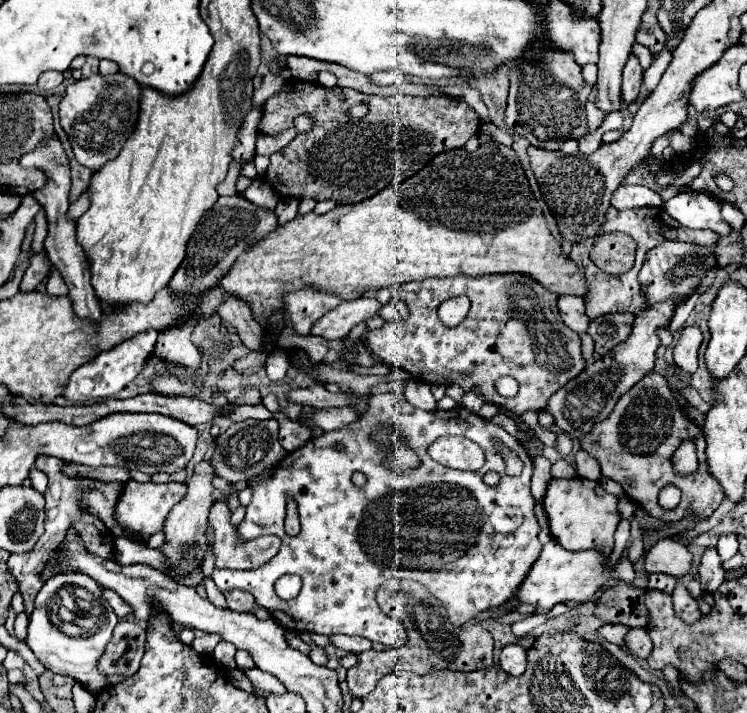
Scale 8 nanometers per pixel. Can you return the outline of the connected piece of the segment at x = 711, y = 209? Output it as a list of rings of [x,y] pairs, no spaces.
[[[683,190],[663,204],[663,210],[685,228],[709,228],[719,236],[729,236],[731,226],[721,216],[719,202],[695,190]]]

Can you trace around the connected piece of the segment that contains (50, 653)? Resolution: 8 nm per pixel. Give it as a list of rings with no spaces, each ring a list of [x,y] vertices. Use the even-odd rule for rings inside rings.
[[[67,572],[51,576],[43,588],[39,590],[35,598],[35,610],[29,616],[29,632],[27,632],[27,646],[33,650],[37,660],[53,674],[71,676],[79,684],[83,684],[89,692],[97,694],[107,686],[107,678],[97,670],[97,660],[101,652],[105,652],[113,628],[117,624],[117,616],[113,608],[109,608],[107,600],[103,598],[101,586],[97,582],[81,572]],[[57,602],[75,602],[77,608],[71,612],[69,620],[57,618]],[[61,622],[75,622],[77,636],[69,636],[63,630],[59,630]],[[79,632],[91,632],[91,634],[79,634]]]

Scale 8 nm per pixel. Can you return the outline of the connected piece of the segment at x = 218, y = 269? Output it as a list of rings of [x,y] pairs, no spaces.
[[[239,194],[219,198],[217,204],[209,208],[209,212],[205,212],[201,222],[197,224],[197,230],[189,238],[185,260],[181,262],[181,268],[177,268],[177,272],[173,274],[169,286],[173,286],[175,292],[191,292],[191,294],[211,290],[239,254],[243,254],[249,246],[253,246],[257,240],[261,240],[275,228],[277,228],[275,210],[257,206]]]

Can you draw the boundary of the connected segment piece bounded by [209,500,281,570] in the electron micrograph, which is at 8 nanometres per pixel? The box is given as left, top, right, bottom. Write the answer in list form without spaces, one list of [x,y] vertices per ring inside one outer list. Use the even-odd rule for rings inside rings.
[[[215,502],[215,506],[211,508],[209,514],[209,522],[215,528],[215,566],[217,568],[233,568],[233,570],[255,570],[261,568],[261,564],[267,564],[281,546],[279,538],[257,538],[257,540],[249,540],[249,542],[239,542],[237,538],[237,528],[229,524],[231,512],[227,510],[227,502]]]

